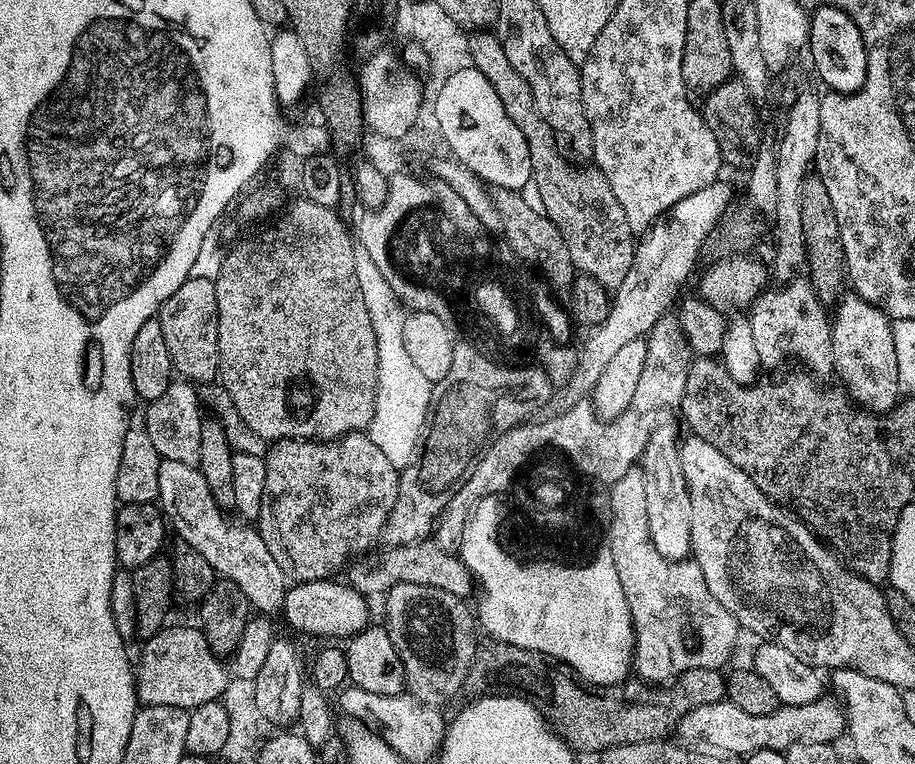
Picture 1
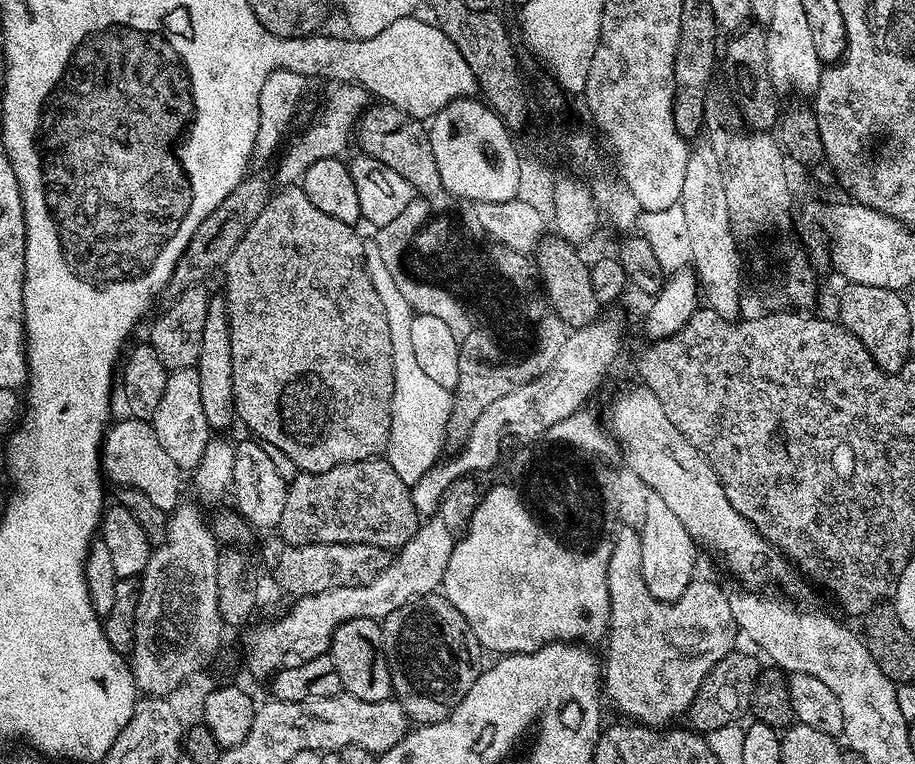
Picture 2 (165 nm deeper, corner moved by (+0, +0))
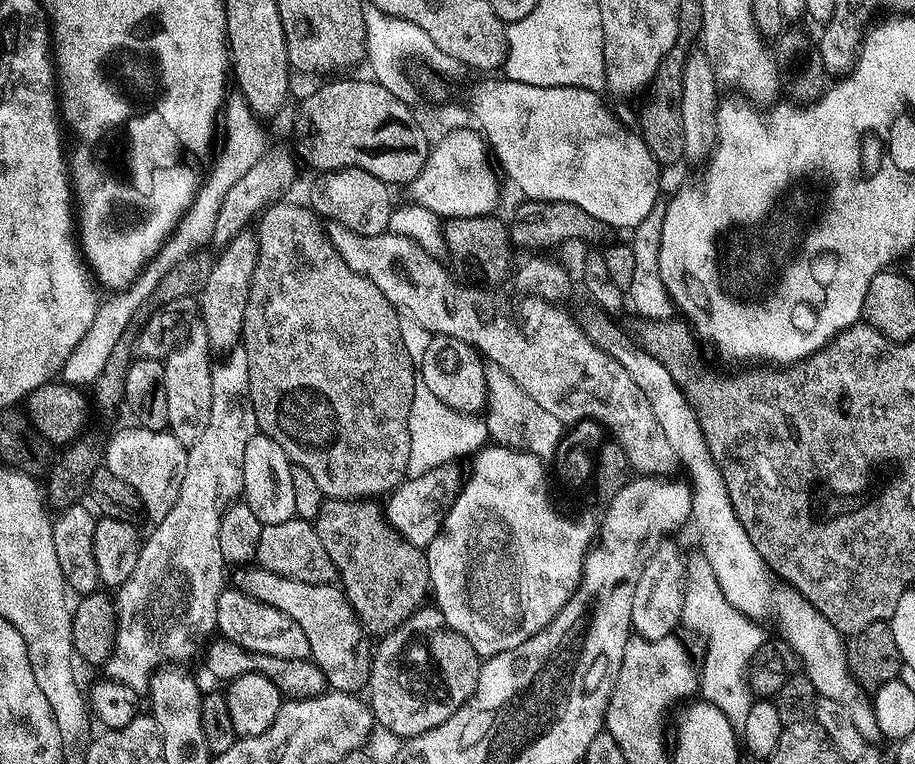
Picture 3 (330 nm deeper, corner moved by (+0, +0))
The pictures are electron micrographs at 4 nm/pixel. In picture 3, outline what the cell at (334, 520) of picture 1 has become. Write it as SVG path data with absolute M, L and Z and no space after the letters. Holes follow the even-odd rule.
M328 498L321 505L314 521L318 539L321 540L322 546L326 546L330 562L334 562L339 583L348 593L350 606L359 616L364 631L369 634L393 632L410 613L425 603L424 595L429 595L432 582L425 549L416 548L410 541L405 540L402 534L398 534L398 530L394 530L389 524L385 509L376 504L379 503L372 498Z

